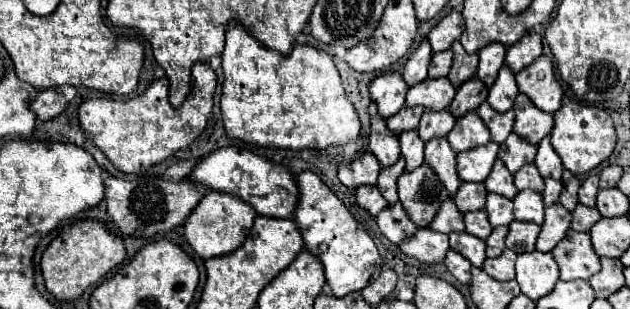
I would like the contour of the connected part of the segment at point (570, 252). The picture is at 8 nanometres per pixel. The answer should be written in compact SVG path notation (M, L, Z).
M569 231L551 251L563 281L571 279L589 279L601 269L599 257L593 251L589 233L577 233Z

